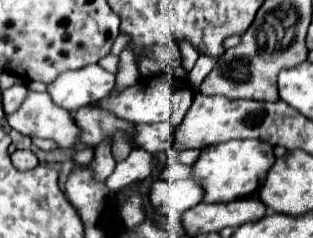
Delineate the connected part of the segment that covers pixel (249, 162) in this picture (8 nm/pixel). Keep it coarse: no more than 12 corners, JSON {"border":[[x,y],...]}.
{"border":[[267,141],[205,147],[191,179],[203,203],[253,195],[273,163]]}

